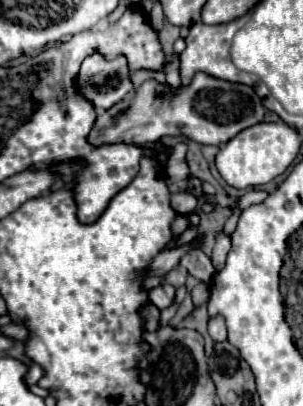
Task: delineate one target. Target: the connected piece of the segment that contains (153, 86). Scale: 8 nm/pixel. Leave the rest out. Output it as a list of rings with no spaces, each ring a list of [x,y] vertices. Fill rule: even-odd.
[[[197,72],[189,86],[181,86],[177,92],[173,92],[169,84],[161,84],[155,78],[149,78],[113,108],[97,112],[97,120],[87,134],[87,142],[91,146],[145,146],[161,140],[163,136],[185,136],[197,144],[225,144],[241,130],[263,122],[263,116],[265,108],[251,86]]]

